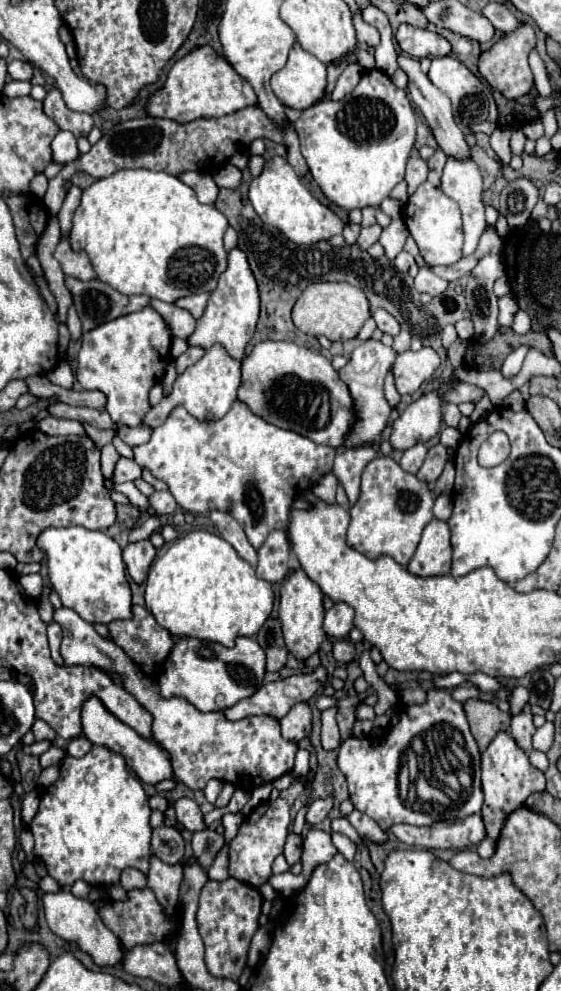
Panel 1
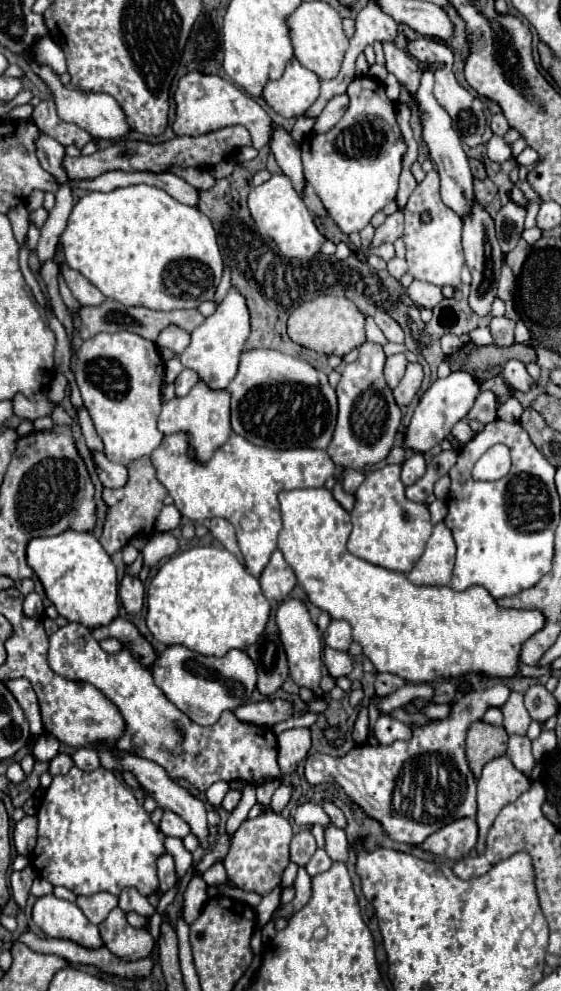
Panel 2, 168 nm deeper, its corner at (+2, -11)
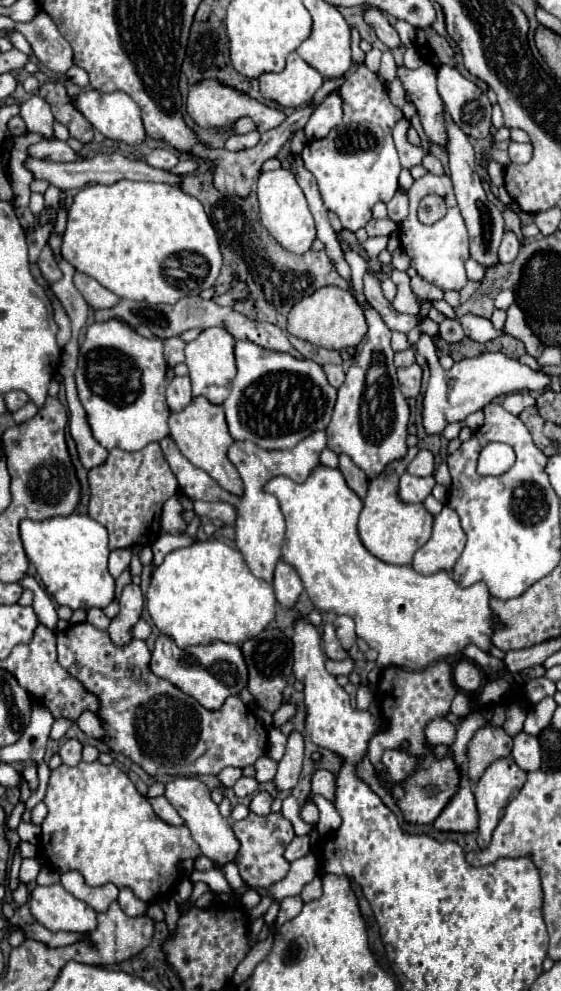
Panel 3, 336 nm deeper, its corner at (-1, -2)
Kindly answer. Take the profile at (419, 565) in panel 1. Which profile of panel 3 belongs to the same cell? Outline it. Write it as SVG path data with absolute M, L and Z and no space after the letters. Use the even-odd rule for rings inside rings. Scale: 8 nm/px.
M444 506L434 518L434 530L430 540L416 550L412 568L420 574L434 574L438 570L452 570L466 544L466 534L460 526L458 514Z

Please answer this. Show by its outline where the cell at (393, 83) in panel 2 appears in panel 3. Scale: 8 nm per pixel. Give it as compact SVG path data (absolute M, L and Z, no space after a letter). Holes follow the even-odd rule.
M394 80L394 82L388 86L388 94L390 100L392 100L392 104L394 104L396 108L400 108L402 112L408 108L408 102L406 102L406 92L404 92L404 88L400 86L400 80Z

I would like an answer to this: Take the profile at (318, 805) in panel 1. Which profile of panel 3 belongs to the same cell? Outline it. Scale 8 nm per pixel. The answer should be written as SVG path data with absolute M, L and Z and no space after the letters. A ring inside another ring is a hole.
M296 836L296 838L288 844L288 848L286 848L286 852L284 852L284 858L286 858L288 862L294 862L294 860L306 856L308 852L310 852L308 836Z

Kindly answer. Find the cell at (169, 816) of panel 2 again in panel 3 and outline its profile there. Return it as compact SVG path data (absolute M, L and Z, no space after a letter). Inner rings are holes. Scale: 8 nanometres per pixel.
M158 796L158 798L148 798L148 802L152 804L152 808L154 808L154 812L164 820L164 822L168 822L168 824L174 824L174 826L178 826L178 824L182 824L184 820L176 814L176 810L174 810L174 806L164 798L164 796Z

